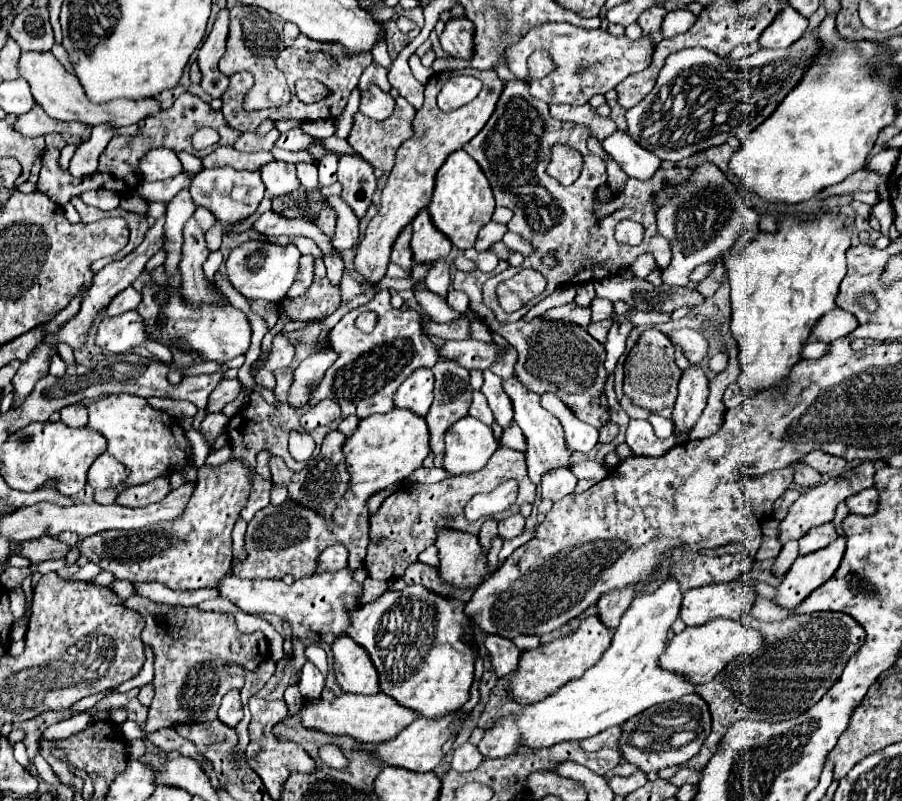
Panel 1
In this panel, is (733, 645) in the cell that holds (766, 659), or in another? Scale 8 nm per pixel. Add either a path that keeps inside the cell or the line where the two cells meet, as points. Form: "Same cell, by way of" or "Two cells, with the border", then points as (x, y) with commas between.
Two cells, with the border (695, 686), (709, 683), (732, 659), (741, 654), (756, 653), (762, 646), (763, 635), (759, 631), (745, 626), (740, 620)

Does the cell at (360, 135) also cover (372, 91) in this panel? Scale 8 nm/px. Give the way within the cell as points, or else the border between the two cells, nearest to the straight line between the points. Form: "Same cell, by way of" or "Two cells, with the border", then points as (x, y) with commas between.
Two cells, with the border (359, 112), (374, 121), (382, 122), (394, 112), (395, 100)

